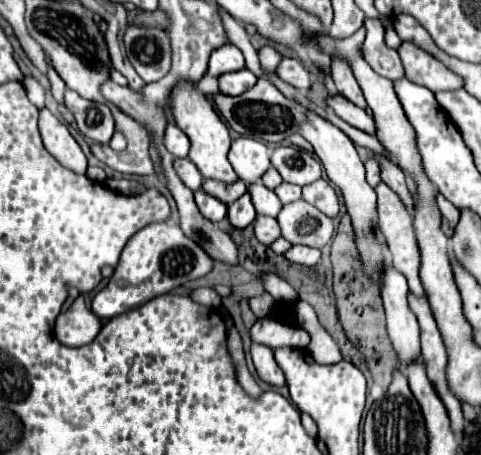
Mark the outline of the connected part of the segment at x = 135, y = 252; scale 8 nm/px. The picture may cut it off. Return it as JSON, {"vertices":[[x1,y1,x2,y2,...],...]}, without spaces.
{"vertices":[[156,222,136,232,124,246,118,266,106,288,102,288,92,300,92,312,100,318,114,318,132,308,146,304,148,300,166,294,180,284,202,278,212,270,210,256,190,238,184,236,180,226,170,222]]}

